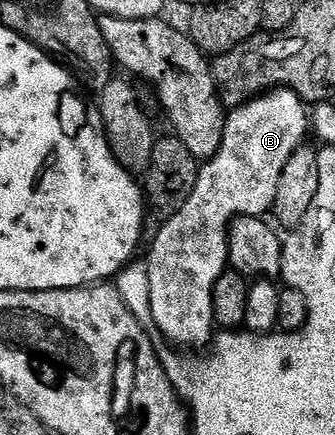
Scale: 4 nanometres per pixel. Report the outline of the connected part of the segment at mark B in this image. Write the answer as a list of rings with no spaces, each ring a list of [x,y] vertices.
[[[275,93],[236,110],[234,115],[235,120],[232,123],[230,120],[226,128],[223,148],[202,168],[201,175],[205,186],[202,188],[201,202],[198,204],[199,216],[176,239],[169,240],[163,248],[153,248],[151,264],[147,263],[145,267],[148,273],[154,330],[163,334],[168,339],[168,344],[179,349],[203,347],[207,342],[208,346],[212,342],[217,331],[215,292],[219,290],[220,283],[229,271],[231,222],[234,219],[259,219],[266,211],[268,214],[274,208],[279,186],[288,174],[287,166],[290,165],[295,150],[302,145],[303,138],[309,135],[309,111],[298,95]]]

